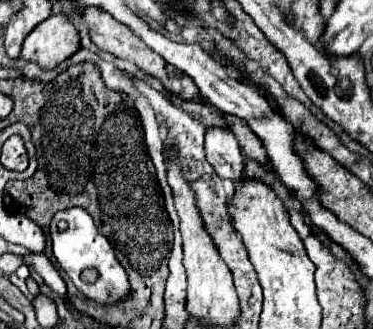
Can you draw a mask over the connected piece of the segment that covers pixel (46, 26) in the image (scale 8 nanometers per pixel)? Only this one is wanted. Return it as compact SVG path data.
M50 16L32 34L26 36L20 60L38 64L42 70L54 70L78 50L78 32L64 16Z

